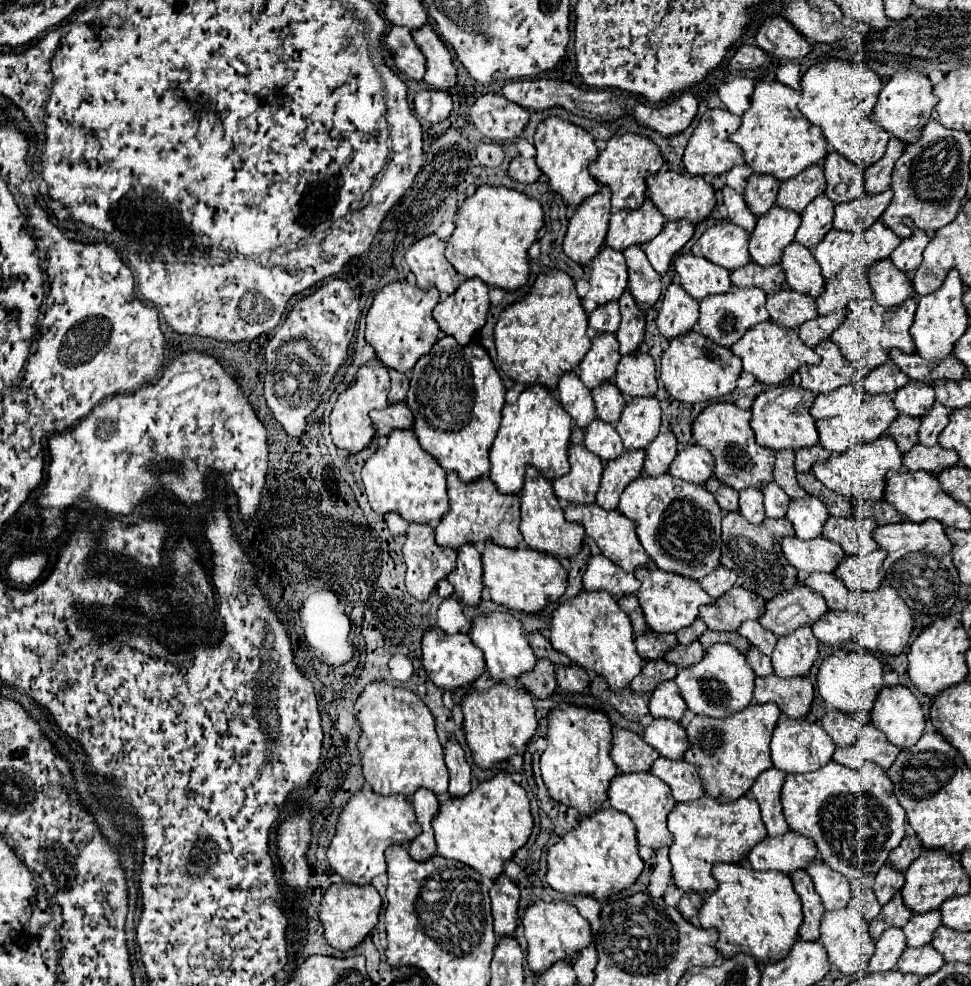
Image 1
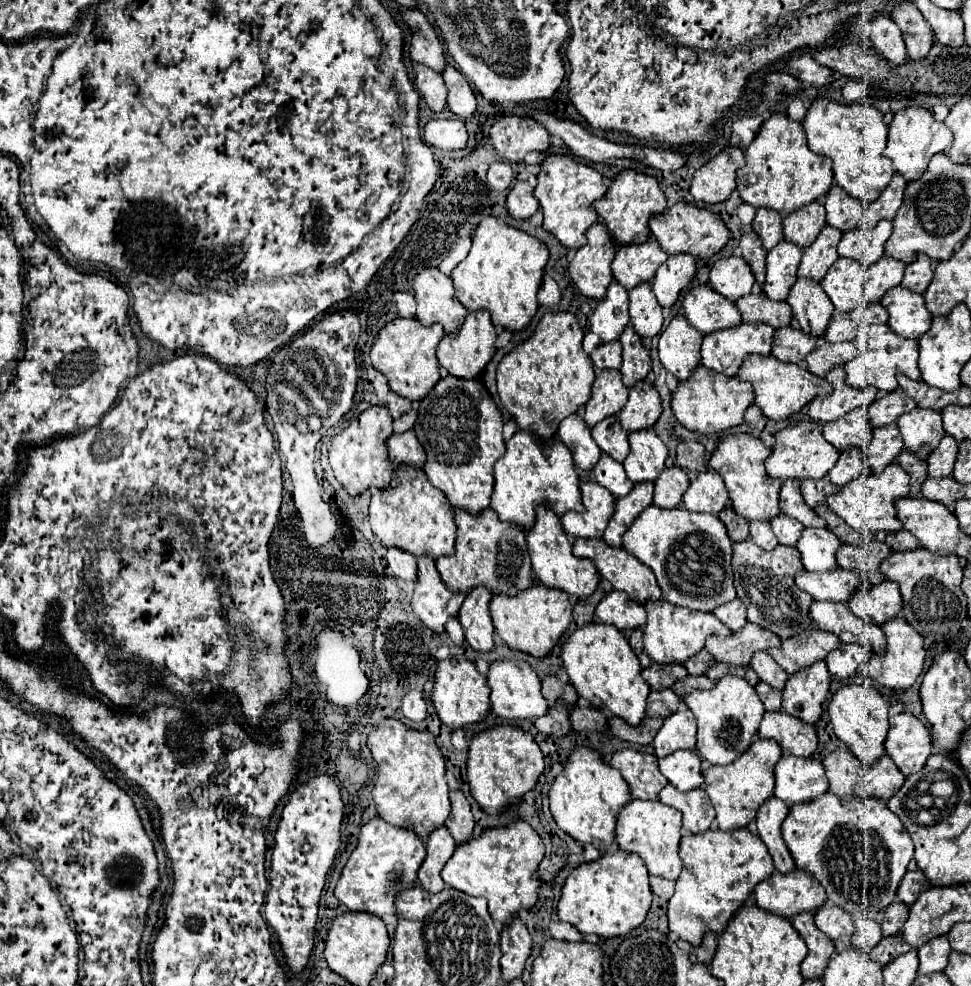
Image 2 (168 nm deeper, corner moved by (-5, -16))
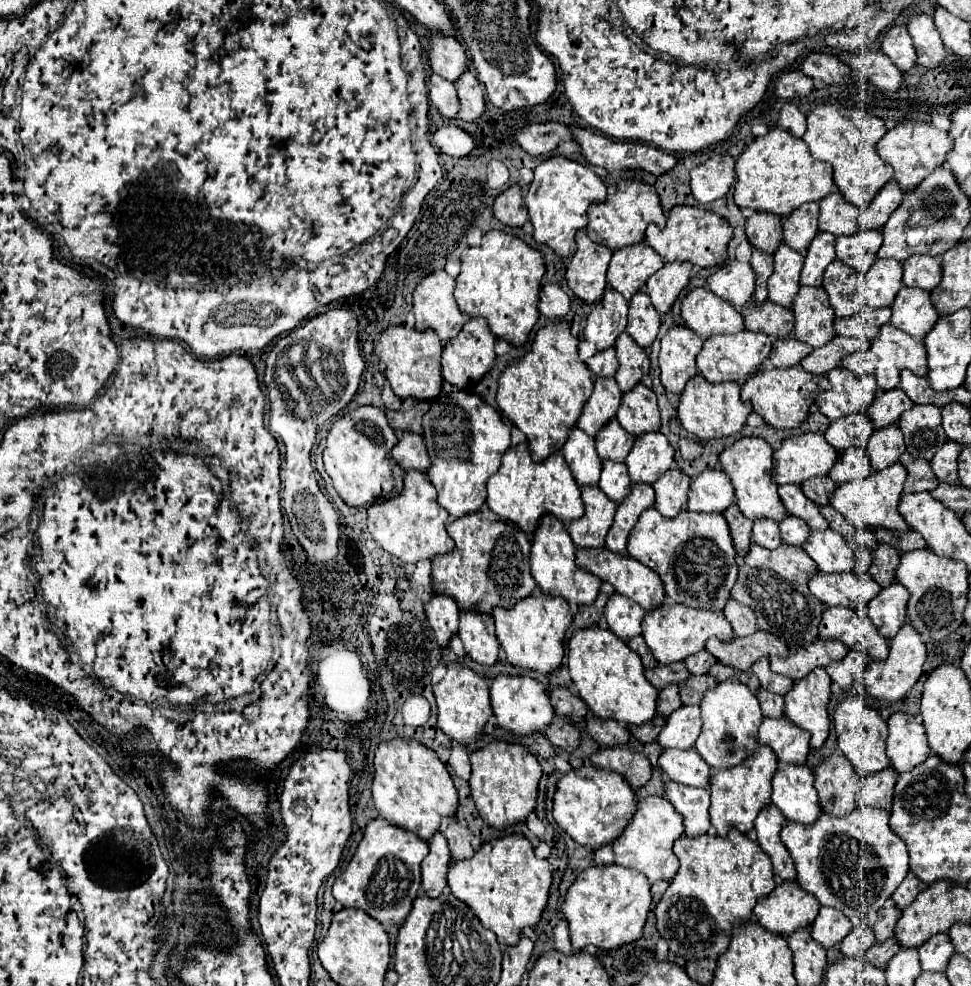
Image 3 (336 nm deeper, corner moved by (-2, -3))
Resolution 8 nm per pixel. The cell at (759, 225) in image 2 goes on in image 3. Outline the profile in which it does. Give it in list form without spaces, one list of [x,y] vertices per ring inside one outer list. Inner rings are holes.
[[[752,213],[746,221],[746,237],[752,247],[774,255],[782,241],[782,219],[768,213]]]

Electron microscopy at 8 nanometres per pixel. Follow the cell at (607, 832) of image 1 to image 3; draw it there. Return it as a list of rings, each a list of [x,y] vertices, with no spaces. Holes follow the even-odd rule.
[[[618,865],[590,867],[582,871],[568,889],[562,905],[562,913],[570,925],[572,951],[584,951],[590,945],[600,951],[610,951],[638,941],[644,931],[650,903],[650,883],[638,871]]]

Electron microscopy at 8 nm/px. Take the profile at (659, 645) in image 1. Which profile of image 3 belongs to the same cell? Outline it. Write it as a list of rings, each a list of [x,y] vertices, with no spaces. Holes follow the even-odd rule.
[[[672,663],[672,665],[658,665],[654,669],[646,671],[646,679],[656,687],[656,689],[664,689],[668,685],[678,685],[684,679],[688,679],[690,673],[686,669],[684,663]]]

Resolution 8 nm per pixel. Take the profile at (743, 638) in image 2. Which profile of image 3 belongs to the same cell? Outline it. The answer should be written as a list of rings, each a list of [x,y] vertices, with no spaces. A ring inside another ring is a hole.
[[[758,631],[754,635],[748,635],[744,639],[736,637],[730,643],[724,643],[720,639],[708,639],[706,649],[724,665],[734,667],[738,671],[748,671],[752,663],[760,657],[770,657],[770,655],[780,655],[788,657],[788,647],[774,635]]]

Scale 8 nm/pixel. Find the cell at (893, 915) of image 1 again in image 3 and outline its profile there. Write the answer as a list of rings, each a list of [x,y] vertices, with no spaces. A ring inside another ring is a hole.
[[[888,939],[888,941],[880,943],[880,945],[872,945],[872,947],[866,951],[864,959],[868,959],[868,963],[872,963],[872,965],[878,967],[878,969],[886,969],[888,961],[890,961],[892,955],[896,955],[898,951],[900,951],[900,945],[896,943],[896,939]]]

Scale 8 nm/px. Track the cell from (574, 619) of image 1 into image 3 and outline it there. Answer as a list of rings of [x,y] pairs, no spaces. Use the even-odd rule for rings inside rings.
[[[602,627],[580,629],[568,643],[568,669],[580,699],[598,719],[614,719],[628,725],[644,725],[656,715],[658,691],[644,679],[638,653]]]

